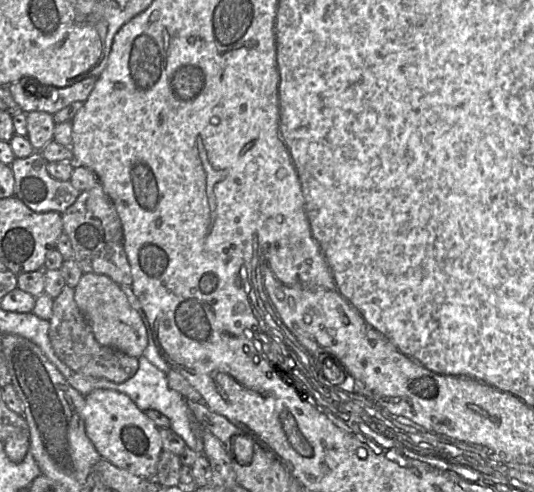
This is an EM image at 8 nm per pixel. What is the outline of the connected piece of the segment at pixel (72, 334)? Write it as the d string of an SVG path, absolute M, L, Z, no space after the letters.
M65 285L61 293L54 299L52 317L50 318L49 339L59 357L73 371L84 376L104 378L115 383L121 383L132 377L138 368L138 358L129 356L115 348L101 345L78 308L74 289Z

